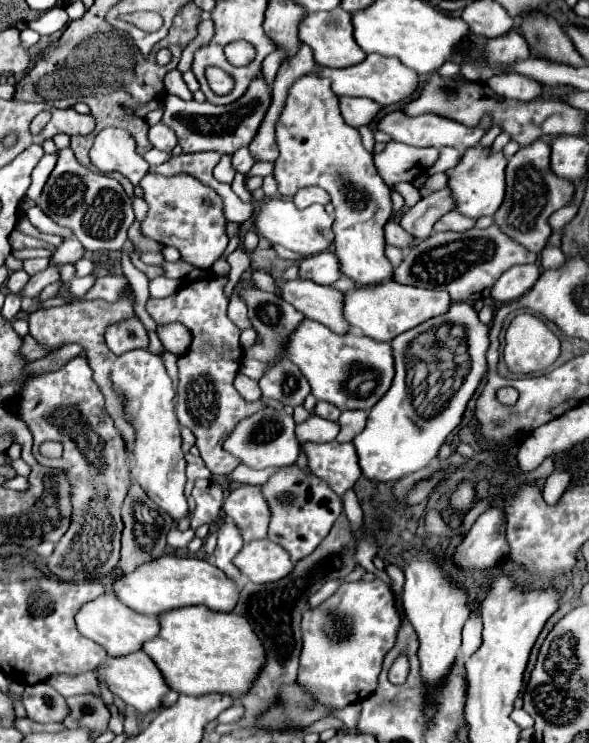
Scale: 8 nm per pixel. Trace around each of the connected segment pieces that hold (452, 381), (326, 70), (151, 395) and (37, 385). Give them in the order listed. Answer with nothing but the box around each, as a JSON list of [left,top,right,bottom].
[[352,303,488,481],[320,55,418,107],[110,349,188,521],[10,357,130,583]]

